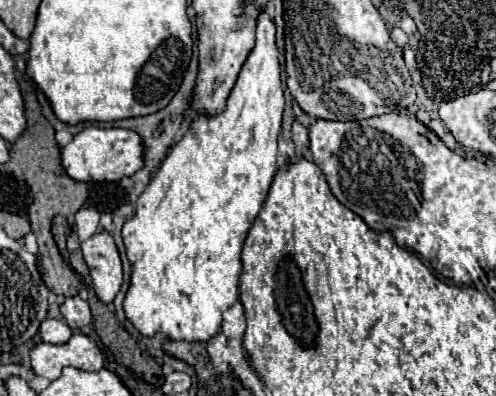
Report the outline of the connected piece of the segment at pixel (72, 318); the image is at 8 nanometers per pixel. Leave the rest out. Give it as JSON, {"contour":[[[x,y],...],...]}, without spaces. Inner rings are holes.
{"contour":[[[68,297],[62,305],[60,305],[60,313],[66,319],[66,323],[72,329],[82,329],[92,321],[90,315],[90,307],[86,301],[82,301],[80,297]]]}

